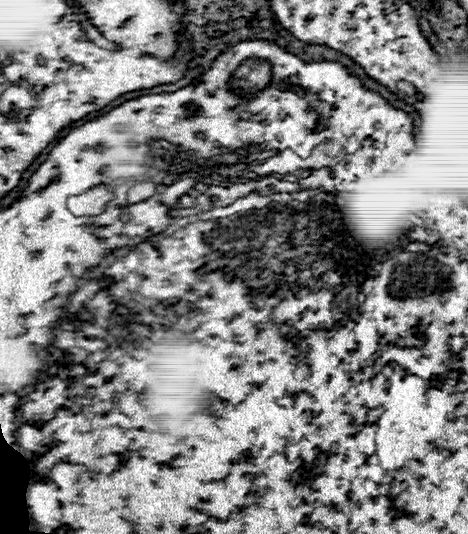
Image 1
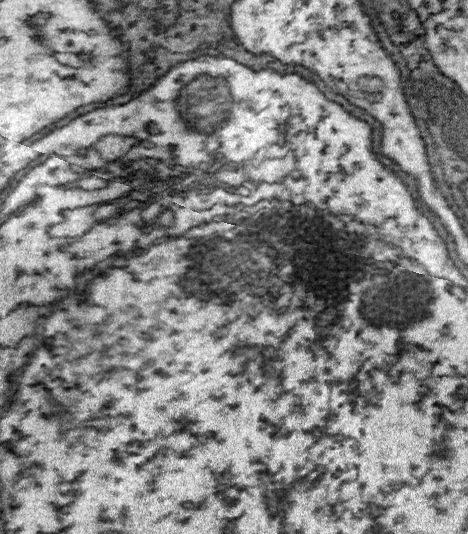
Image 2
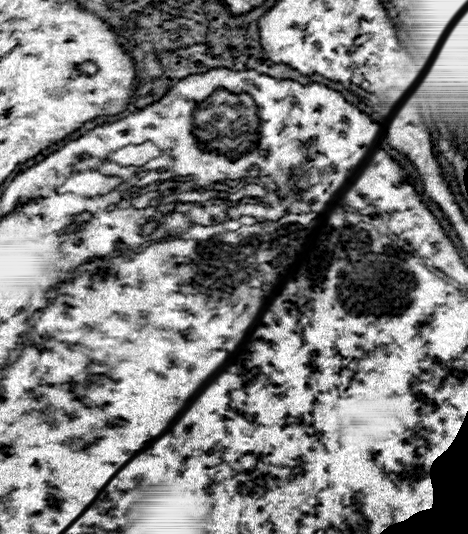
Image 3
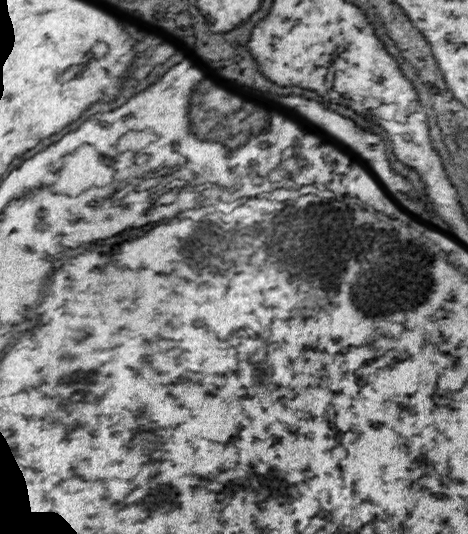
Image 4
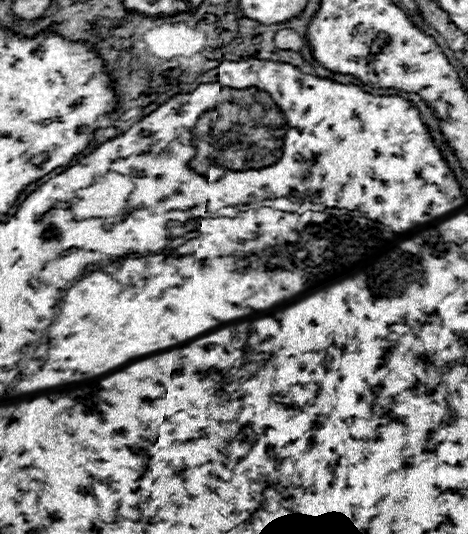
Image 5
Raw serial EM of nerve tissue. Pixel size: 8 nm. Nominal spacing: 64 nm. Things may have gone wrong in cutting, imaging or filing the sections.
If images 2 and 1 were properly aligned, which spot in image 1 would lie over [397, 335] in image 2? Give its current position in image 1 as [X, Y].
[420, 313]

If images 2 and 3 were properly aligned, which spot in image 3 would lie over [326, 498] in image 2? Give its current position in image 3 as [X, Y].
[304, 486]

